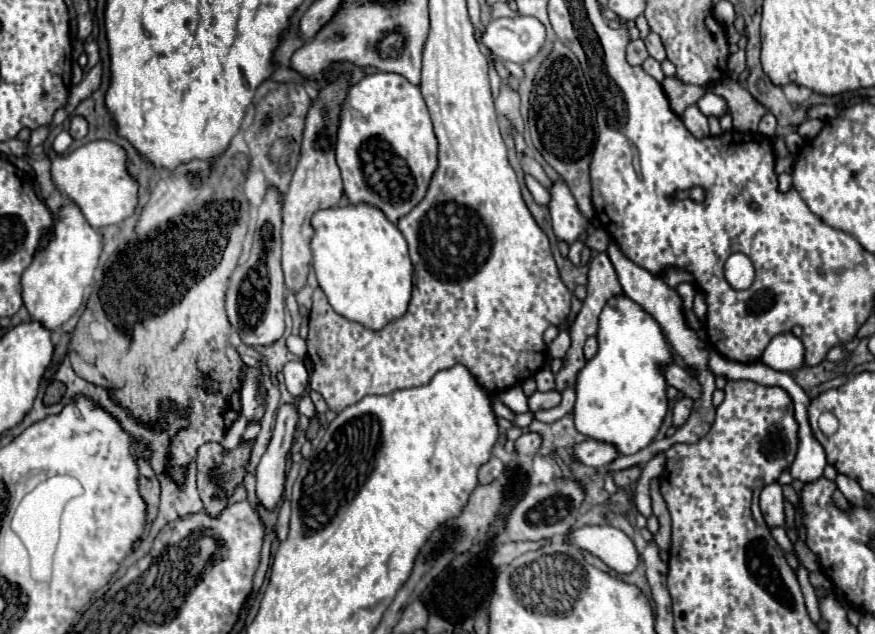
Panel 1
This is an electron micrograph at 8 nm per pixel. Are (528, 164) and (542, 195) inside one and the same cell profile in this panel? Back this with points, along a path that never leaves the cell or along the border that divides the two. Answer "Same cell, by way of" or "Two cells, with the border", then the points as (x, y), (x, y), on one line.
Two cells, with the border (522, 174), (530, 174), (531, 176), (533, 176), (533, 178), (536, 178), (536, 180), (538, 180), (543, 186), (545, 186), (547, 190), (549, 190)

